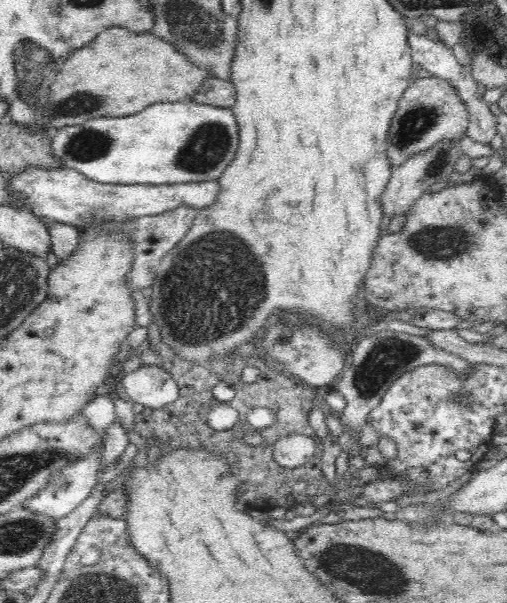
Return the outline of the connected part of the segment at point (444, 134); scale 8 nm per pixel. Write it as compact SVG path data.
M437 76L417 79L399 101L389 130L387 146L392 169L409 161L409 157L415 157L435 147L435 143L439 141L461 143L462 137L467 134L467 128L469 128L467 106L463 104L455 88L449 82Z

